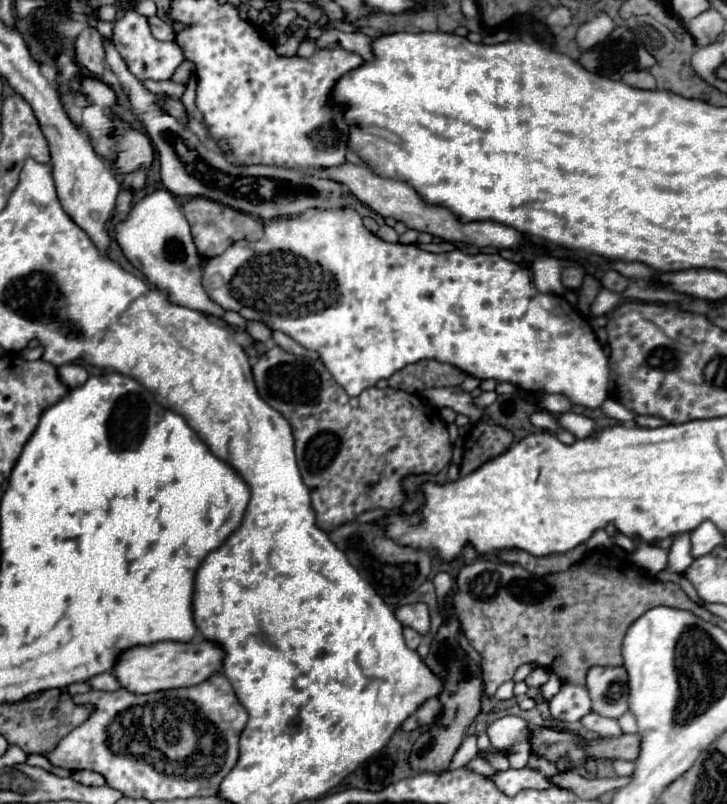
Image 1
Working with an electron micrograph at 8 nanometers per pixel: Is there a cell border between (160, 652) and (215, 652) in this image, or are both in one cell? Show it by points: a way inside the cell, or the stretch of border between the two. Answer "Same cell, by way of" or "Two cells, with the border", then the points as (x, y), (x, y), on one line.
Same cell, by way of (197, 646)

